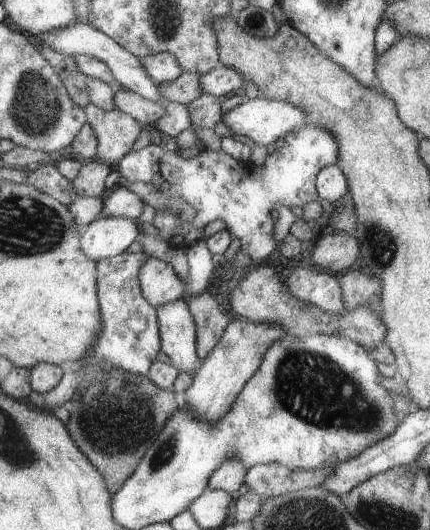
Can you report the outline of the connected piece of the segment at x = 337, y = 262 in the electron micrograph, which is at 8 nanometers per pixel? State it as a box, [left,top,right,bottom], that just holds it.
[310,232,359,276]

